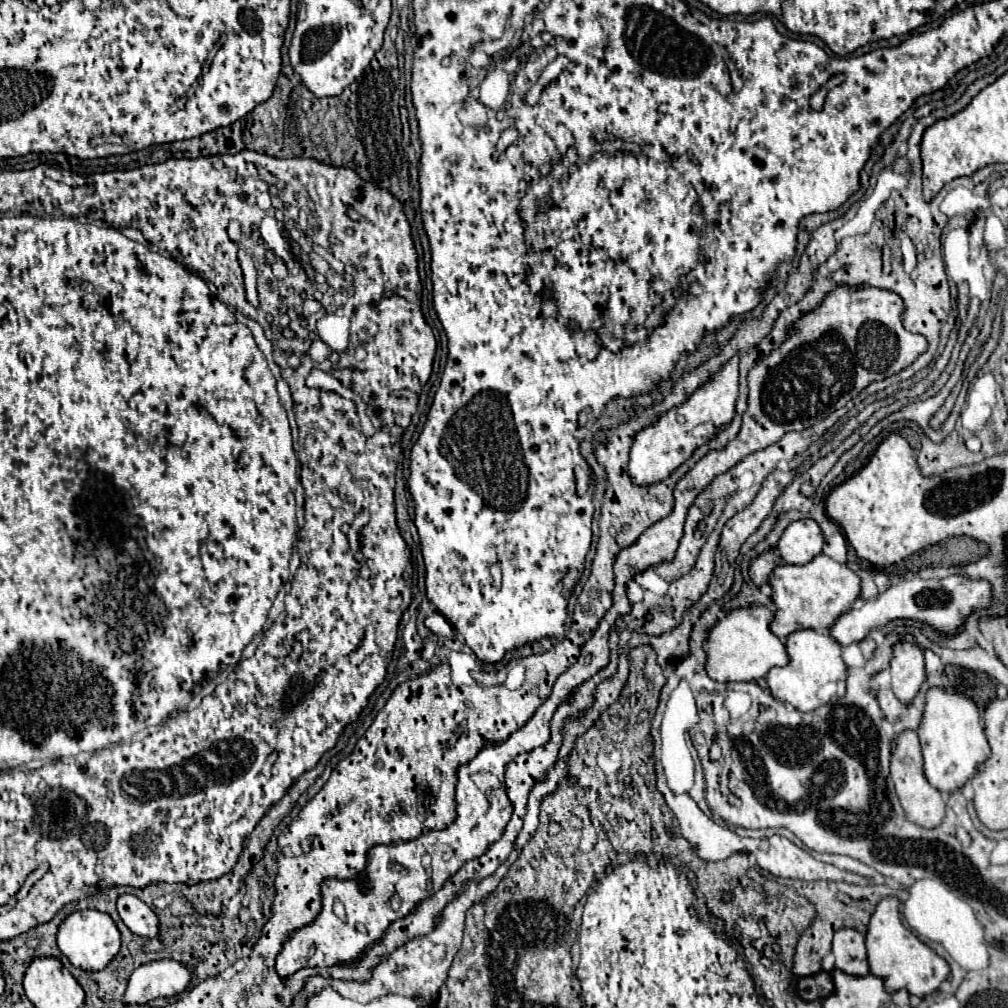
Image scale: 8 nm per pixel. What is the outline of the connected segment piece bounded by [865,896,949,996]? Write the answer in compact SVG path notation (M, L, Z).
M885 896L877 904L867 924L865 944L867 944L867 958L869 958L871 974L881 976L889 992L905 988L909 994L925 996L929 992L935 992L939 984L949 976L949 964L901 924L899 900L893 896Z

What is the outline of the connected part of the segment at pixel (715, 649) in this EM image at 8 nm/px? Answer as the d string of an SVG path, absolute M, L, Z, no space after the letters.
M749 606L735 608L725 612L709 630L709 638L705 640L705 670L709 678L717 682L743 682L743 680L759 680L769 668L785 666L789 656L785 652L783 640L779 640L771 630L769 622L773 620L773 612L765 606Z

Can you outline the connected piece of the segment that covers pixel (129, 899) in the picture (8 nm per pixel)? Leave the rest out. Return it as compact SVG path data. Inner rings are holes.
M121 894L117 898L117 910L121 920L127 924L127 928L139 936L157 936L159 920L153 914L153 910L139 900L135 894Z

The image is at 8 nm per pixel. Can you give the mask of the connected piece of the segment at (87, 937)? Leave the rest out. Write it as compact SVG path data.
M87 908L87 910L71 912L61 922L59 932L57 932L57 946L69 958L69 962L73 966L83 968L83 970L101 970L119 952L121 936L119 936L119 930L109 914L99 912L95 908Z

